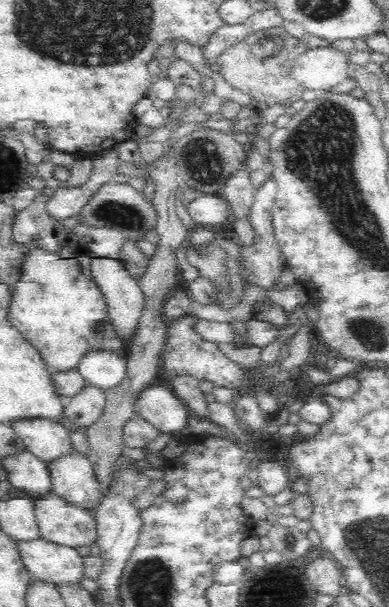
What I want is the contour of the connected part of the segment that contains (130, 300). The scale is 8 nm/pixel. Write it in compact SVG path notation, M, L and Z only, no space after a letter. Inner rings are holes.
M91 257L89 269L93 282L106 297L116 332L131 336L143 307L143 292L138 281L120 259Z

